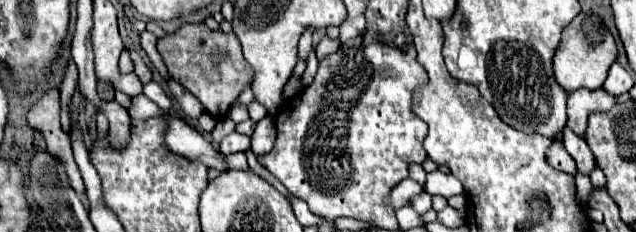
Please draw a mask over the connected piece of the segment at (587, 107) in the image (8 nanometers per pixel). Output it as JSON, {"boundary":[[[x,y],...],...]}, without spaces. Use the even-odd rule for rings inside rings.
{"boundary":[[[574,90],[568,94],[568,128],[578,136],[584,136],[588,126],[588,116],[592,112],[607,112],[616,104],[616,97],[606,90]]]}

